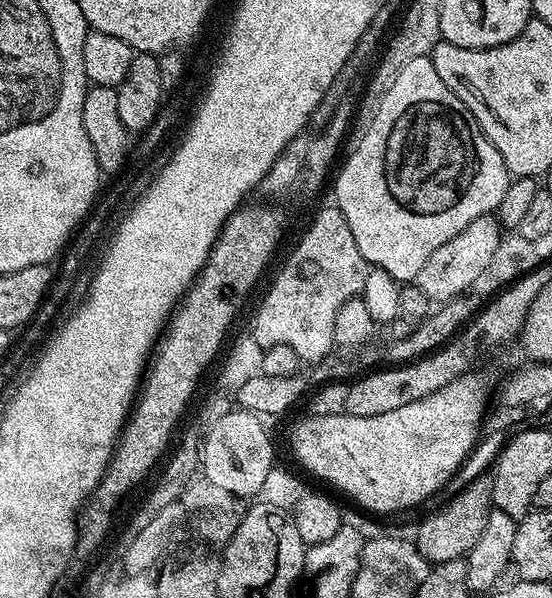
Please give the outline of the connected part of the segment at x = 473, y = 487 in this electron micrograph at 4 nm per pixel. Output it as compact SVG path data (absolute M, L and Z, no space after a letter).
M488 473L480 474L448 501L446 506L441 506L434 514L427 515L417 526L417 547L431 564L464 559L469 550L475 548L475 540L479 540L484 526L487 525L489 511L494 509L492 477Z

